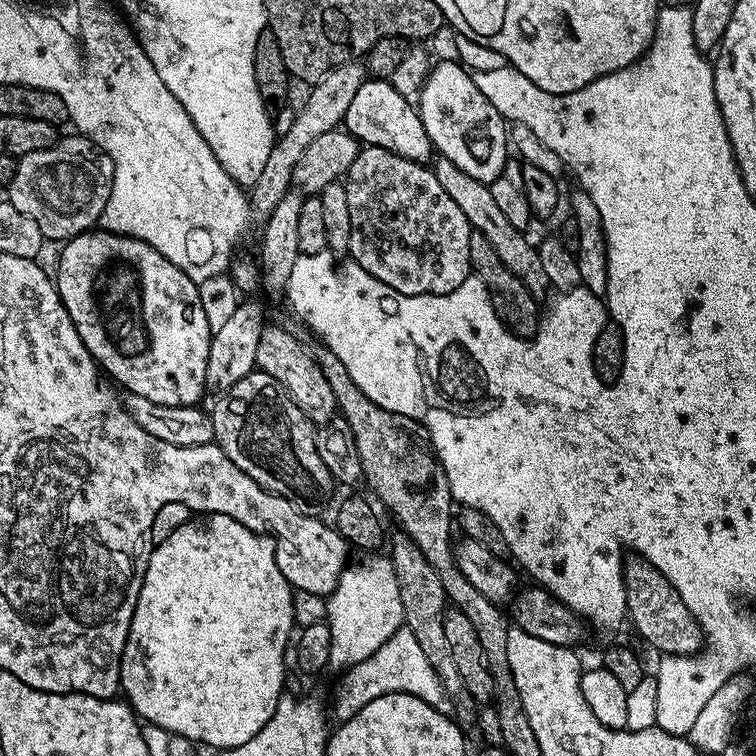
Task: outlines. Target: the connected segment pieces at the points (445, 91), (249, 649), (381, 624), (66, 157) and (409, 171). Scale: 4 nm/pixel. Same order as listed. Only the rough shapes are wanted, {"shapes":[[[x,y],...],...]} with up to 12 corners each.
{"shapes":[[[439,62],[418,111],[433,149],[489,185],[504,117],[463,64]],[[213,512],[148,553],[120,659],[141,721],[250,742],[293,587]],[[389,557],[345,567],[326,600],[328,668],[374,654],[404,624]],[[71,135],[19,157],[7,203],[48,242],[99,221],[112,159]],[[364,146],[346,252],[407,296],[472,271],[474,230],[431,167]]]}

